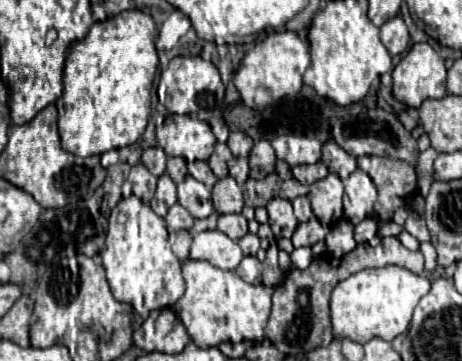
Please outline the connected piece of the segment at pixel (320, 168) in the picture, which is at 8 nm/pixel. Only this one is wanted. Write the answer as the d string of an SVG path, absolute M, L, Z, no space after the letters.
M314 163L314 165L298 165L292 169L292 175L302 183L302 185L312 185L314 181L322 179L328 175L328 169L324 163Z

